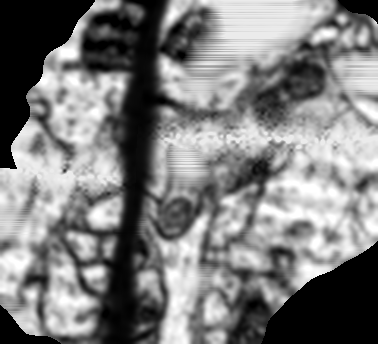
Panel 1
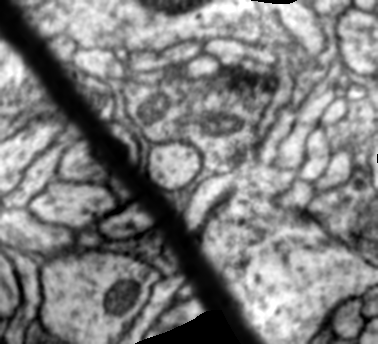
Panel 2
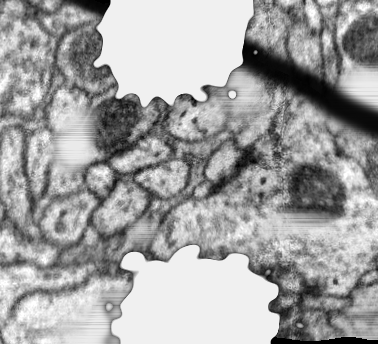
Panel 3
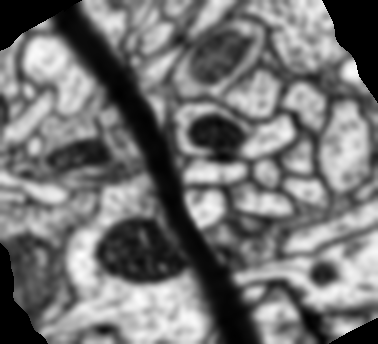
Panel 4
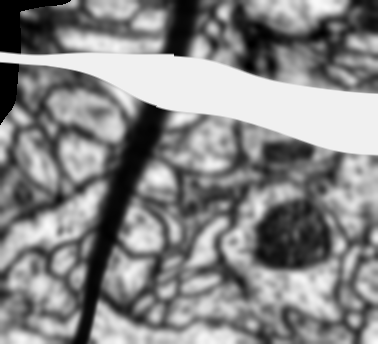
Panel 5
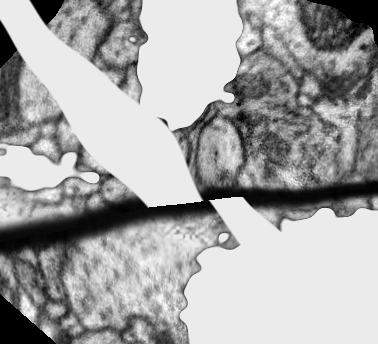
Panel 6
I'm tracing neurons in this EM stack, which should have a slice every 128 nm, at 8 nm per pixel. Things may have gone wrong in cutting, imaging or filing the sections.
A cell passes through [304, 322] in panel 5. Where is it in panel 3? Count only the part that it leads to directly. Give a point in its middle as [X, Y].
[370, 299]

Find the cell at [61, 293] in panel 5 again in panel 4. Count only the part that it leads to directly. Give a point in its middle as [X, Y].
[345, 158]

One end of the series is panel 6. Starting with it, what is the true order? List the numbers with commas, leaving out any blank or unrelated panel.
6, 2, 3, 4, 1, 5

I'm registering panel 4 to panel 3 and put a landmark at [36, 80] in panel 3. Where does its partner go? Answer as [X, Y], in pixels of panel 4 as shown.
[288, 48]

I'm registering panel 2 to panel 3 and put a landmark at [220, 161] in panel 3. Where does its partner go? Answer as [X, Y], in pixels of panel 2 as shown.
[190, 212]

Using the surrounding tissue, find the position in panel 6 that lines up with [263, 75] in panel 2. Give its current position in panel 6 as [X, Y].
[336, 139]

